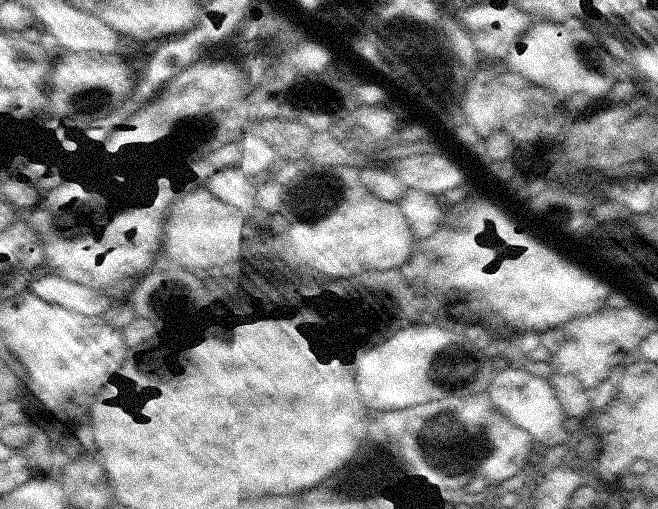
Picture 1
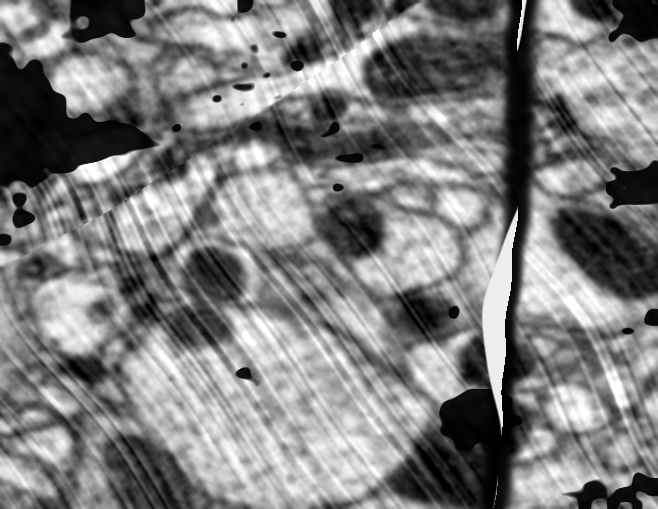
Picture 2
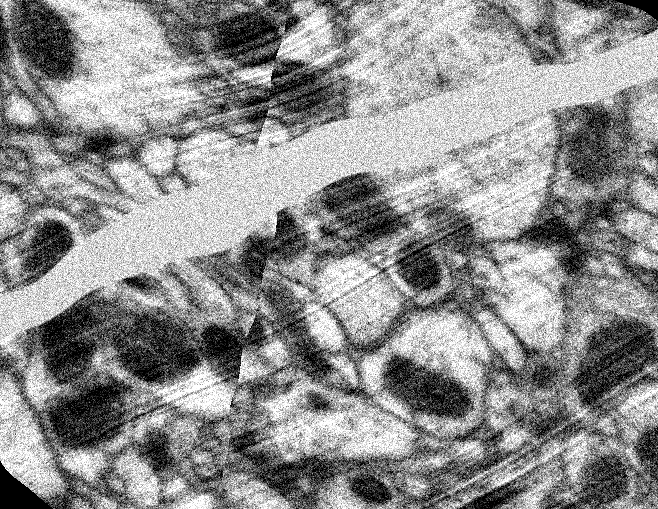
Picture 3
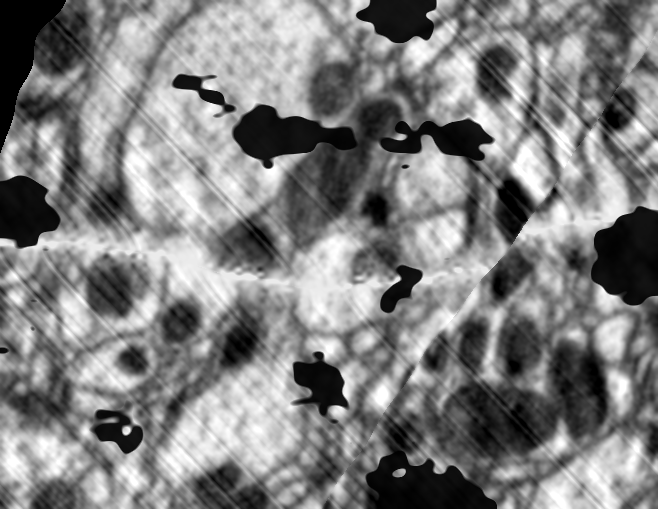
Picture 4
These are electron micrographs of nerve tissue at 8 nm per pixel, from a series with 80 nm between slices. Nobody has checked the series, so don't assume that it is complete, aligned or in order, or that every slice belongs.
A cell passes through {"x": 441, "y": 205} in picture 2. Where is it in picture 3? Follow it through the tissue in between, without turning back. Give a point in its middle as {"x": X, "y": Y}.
{"x": 157, "y": 152}

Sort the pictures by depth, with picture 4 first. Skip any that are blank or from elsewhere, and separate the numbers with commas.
4, 1, 3, 2

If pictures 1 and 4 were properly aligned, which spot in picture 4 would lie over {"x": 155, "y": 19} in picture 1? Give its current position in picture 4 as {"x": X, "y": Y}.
{"x": 657, "y": 201}

